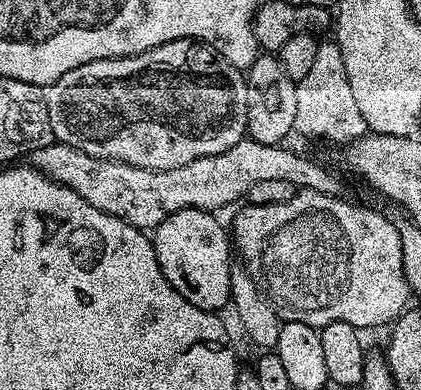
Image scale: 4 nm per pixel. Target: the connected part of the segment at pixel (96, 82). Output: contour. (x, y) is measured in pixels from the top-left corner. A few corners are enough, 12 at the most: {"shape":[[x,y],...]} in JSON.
{"shape":[[191,39],[66,71],[52,136],[173,169],[248,132],[245,74]]}

